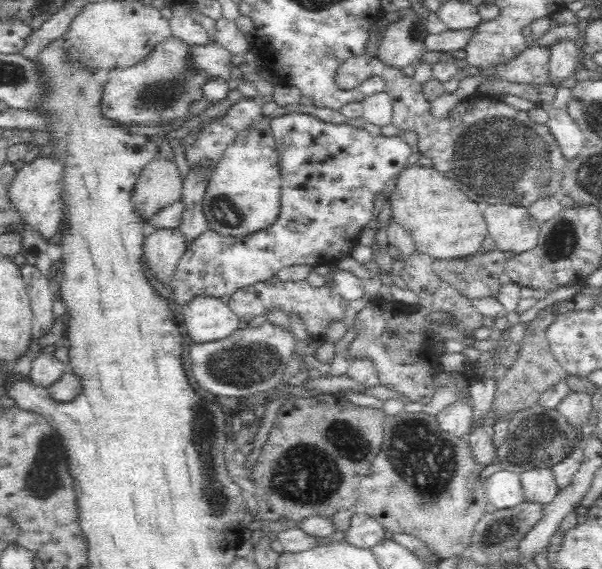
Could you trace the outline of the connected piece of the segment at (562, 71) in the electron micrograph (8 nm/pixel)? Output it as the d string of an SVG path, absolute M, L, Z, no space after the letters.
M558 39L548 47L549 77L553 81L571 80L580 64L579 42L572 39Z

